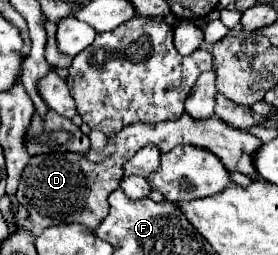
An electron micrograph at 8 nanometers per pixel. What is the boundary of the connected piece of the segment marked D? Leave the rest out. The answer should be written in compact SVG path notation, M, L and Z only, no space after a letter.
M186 114L186 118L165 121L162 124L136 122L124 126L120 132L108 136L108 144L102 150L88 150L86 154L56 152L32 156L20 176L16 200L28 208L30 220L38 230L54 224L72 224L72 222L78 222L94 230L108 214L108 196L120 186L120 180L124 176L122 166L128 162L128 158L132 158L140 148L148 144L156 144L162 153L170 152L178 144L198 146L218 156L218 160L228 170L238 170L242 174L248 174L252 180L260 180L260 176L256 176L256 168L252 166L252 154L262 144L260 138L252 136L246 130L236 130L224 124L224 120L220 120L218 116L212 116L208 120L192 120L192 116Z

